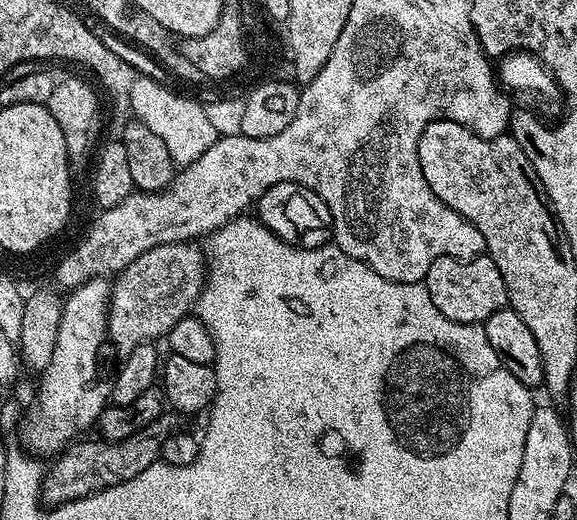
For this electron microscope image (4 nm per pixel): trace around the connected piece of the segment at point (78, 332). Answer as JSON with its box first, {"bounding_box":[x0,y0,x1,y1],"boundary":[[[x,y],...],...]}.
{"bounding_box":[18,277,111,456],"boundary":[[[100,277],[85,281],[80,287],[74,287],[62,300],[63,313],[61,326],[57,329],[57,346],[49,365],[42,368],[43,380],[39,383],[39,396],[35,399],[35,408],[24,414],[18,428],[18,442],[32,456],[58,456],[67,450],[69,444],[82,431],[96,426],[103,410],[109,405],[111,388],[108,380],[99,376],[99,350],[107,337],[107,311],[111,307],[110,278]]]}

